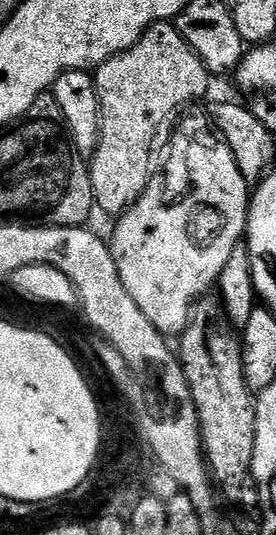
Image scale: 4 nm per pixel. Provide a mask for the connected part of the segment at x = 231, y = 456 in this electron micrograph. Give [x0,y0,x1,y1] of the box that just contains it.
[178,297,256,500]

